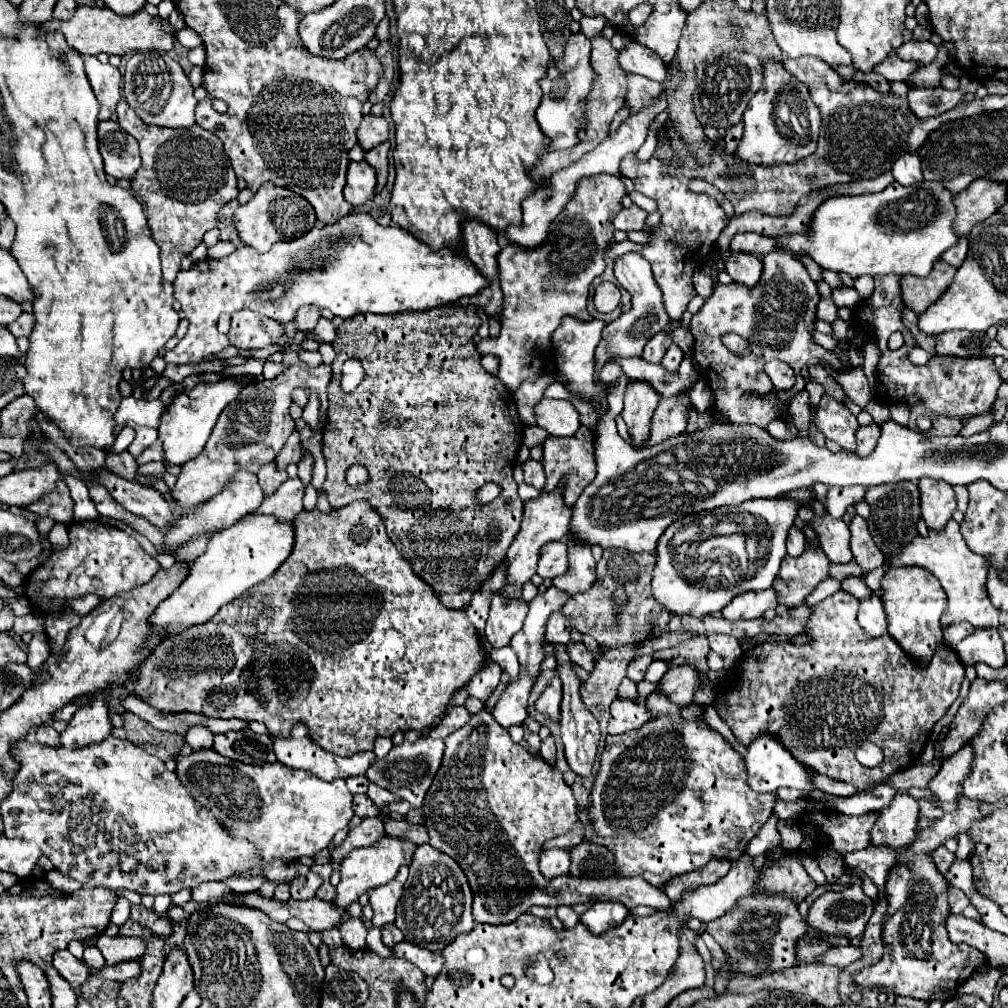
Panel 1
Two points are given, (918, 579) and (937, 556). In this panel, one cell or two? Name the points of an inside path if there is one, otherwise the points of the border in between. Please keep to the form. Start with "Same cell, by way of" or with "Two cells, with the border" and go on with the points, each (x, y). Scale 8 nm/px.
Two cells, with the border (890, 566), (922, 567), (925, 568), (925, 571), (931, 572), (940, 581), (941, 587), (944, 589), (945, 595), (947, 595), (947, 607)

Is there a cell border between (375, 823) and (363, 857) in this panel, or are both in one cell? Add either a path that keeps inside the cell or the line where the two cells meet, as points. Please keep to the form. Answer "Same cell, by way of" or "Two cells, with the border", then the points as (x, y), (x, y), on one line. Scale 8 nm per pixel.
Two cells, with the border (341, 864), (352, 850), (376, 845), (387, 835)

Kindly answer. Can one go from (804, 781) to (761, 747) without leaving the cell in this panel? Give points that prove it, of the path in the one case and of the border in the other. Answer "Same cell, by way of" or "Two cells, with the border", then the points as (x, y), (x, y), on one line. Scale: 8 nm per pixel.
Same cell, by way of (788, 765), (763, 757)

